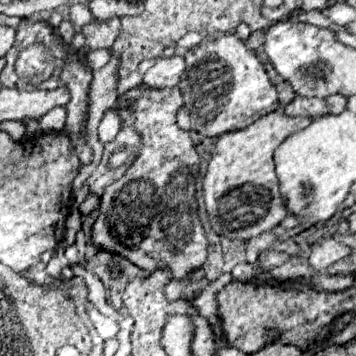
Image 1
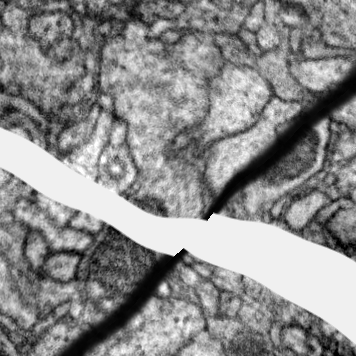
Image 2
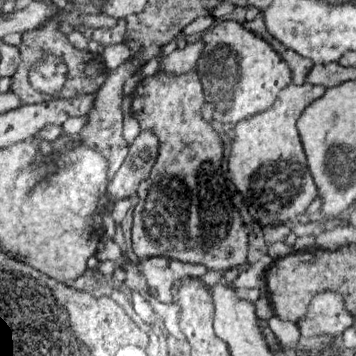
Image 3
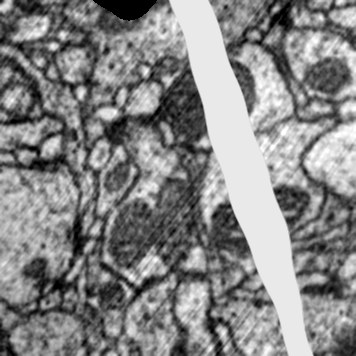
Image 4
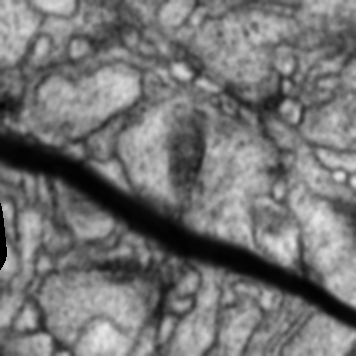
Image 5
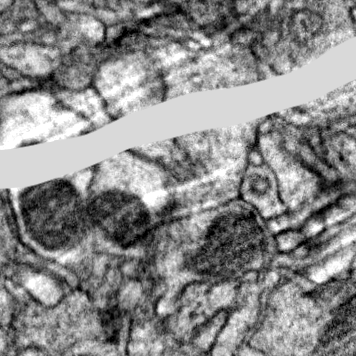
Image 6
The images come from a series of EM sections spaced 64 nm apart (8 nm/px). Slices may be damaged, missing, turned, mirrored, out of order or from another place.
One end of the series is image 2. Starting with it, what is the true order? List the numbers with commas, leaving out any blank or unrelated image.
2, 6, 5, 3, 1, 4

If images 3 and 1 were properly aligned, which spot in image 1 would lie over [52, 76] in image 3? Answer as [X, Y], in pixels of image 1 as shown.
[38, 66]

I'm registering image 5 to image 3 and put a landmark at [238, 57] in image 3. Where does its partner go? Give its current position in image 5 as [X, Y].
[167, 118]

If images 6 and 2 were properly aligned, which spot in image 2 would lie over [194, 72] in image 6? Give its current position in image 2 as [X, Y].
[168, 68]

